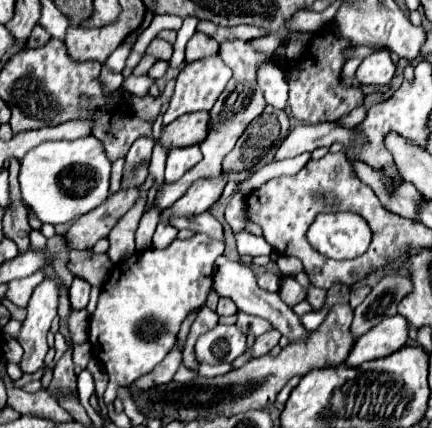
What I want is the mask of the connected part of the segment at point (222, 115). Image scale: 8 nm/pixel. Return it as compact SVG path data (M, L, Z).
M227 40L221 42L219 46L219 58L233 70L231 80L227 82L225 90L221 92L219 100L215 102L215 106L211 108L211 126L209 126L209 136L205 142L201 142L201 152L203 152L203 160L199 164L195 164L185 176L181 176L177 182L173 184L163 184L163 188L159 190L159 194L145 206L145 212L151 208L157 208L157 212L163 212L165 208L171 208L175 204L175 200L179 200L183 196L183 192L187 192L187 188L199 180L199 178L213 178L221 174L221 160L227 152L233 150L237 138L243 134L243 130L249 126L251 120L255 120L263 108L265 108L265 98L261 94L261 88L257 86L257 68L264 62L273 62L273 58L269 54L263 54L259 50L255 50L249 42L243 40Z

